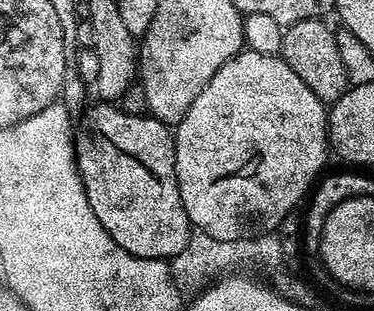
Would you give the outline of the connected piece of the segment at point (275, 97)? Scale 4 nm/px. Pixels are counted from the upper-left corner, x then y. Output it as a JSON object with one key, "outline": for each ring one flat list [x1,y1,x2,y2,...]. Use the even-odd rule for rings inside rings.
{"outline":[[244,50,238,52,229,62,225,62,225,66,221,66,221,70,217,70,217,74,213,74,209,86,205,86,205,90,201,90,201,94,197,94,197,98,193,102,193,106,189,106,185,118,181,118,181,122,174,125,173,128,179,193,181,202,185,206,185,214,191,219,192,225,202,235,215,240,255,240,267,233,274,233,284,223,286,216,299,208,299,199,303,195,304,199,312,191,313,185,320,179,321,173,324,171,323,163,326,162,327,156,329,157,328,111,328,105,319,100,317,94,313,94,313,90,309,90,309,86,305,86,305,82,301,82,301,78,297,78,297,74,293,74,293,70,289,70,282,55,266,56]]}

